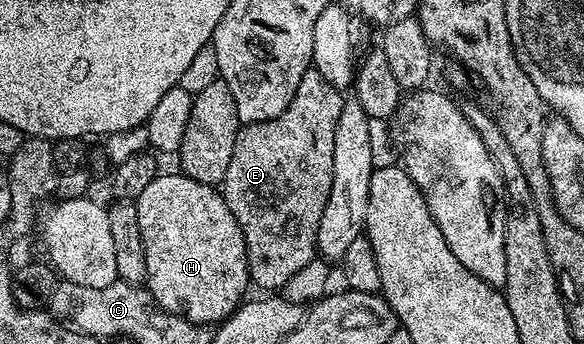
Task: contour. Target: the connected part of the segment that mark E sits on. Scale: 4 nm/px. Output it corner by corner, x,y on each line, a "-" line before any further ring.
309,70
301,78
289,106
285,106
277,118
240,127
233,142
229,170
225,170
221,181
221,191
223,201
241,226
247,275
254,287
256,284
267,288
263,290
283,290
286,283
317,256
317,226
329,198
329,186
333,184
333,134
337,130
337,118
341,118
344,99
340,89
329,86
319,72

